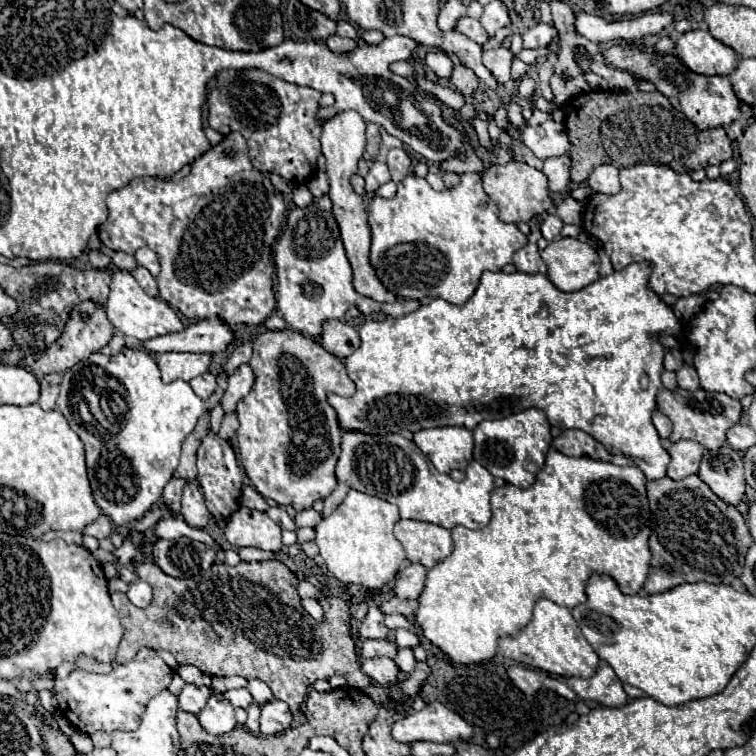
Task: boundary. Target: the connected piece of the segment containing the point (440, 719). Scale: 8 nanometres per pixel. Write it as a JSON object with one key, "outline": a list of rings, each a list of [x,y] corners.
{"outline":[[[429,703],[425,709],[411,713],[397,721],[391,729],[391,737],[399,743],[413,741],[433,741],[451,743],[467,741],[473,735],[473,727],[441,703]]]}

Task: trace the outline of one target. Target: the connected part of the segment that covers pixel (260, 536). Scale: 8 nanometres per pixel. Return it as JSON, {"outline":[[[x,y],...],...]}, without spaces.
{"outline":[[[239,507],[233,511],[225,525],[225,537],[233,547],[257,547],[263,551],[279,551],[281,527],[265,513]]]}

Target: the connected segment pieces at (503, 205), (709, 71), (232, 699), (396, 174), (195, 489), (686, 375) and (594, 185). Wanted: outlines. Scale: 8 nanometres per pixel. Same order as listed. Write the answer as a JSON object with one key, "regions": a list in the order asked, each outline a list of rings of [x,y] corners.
{"regions":[[[[509,161],[505,165],[491,165],[483,173],[481,179],[483,179],[485,193],[495,201],[495,205],[499,209],[499,219],[503,223],[515,223],[515,225],[527,223],[535,215],[541,215],[553,207],[553,201],[547,191],[547,177],[523,161]]],[[[693,29],[677,37],[675,57],[699,75],[731,75],[737,67],[735,51],[703,29]]],[[[231,689],[231,691],[223,691],[219,695],[223,695],[233,707],[247,709],[253,703],[253,697],[251,697],[251,693],[247,689]]],[[[403,147],[391,149],[387,155],[387,167],[391,173],[391,181],[399,183],[409,173],[409,167],[411,167],[411,159],[407,151]]],[[[191,481],[185,489],[183,489],[183,499],[181,499],[181,515],[185,519],[185,523],[189,527],[197,527],[197,529],[205,529],[209,525],[209,521],[213,519],[205,499],[199,491],[199,483]]],[[[683,363],[683,365],[675,371],[675,377],[677,377],[677,385],[679,385],[681,389],[687,389],[687,391],[699,389],[699,377],[697,377],[697,371],[695,371],[691,365]]],[[[599,165],[589,175],[587,185],[591,187],[593,193],[605,193],[605,195],[619,193],[621,191],[621,185],[619,185],[619,169],[617,167],[611,167],[611,165]]]]}

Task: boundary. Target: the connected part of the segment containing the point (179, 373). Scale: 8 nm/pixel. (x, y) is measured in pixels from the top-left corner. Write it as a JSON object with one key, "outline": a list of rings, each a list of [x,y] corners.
{"outline":[[[161,353],[157,355],[157,365],[161,371],[163,383],[171,383],[175,379],[191,381],[197,375],[203,375],[209,369],[211,355],[209,353]]]}

